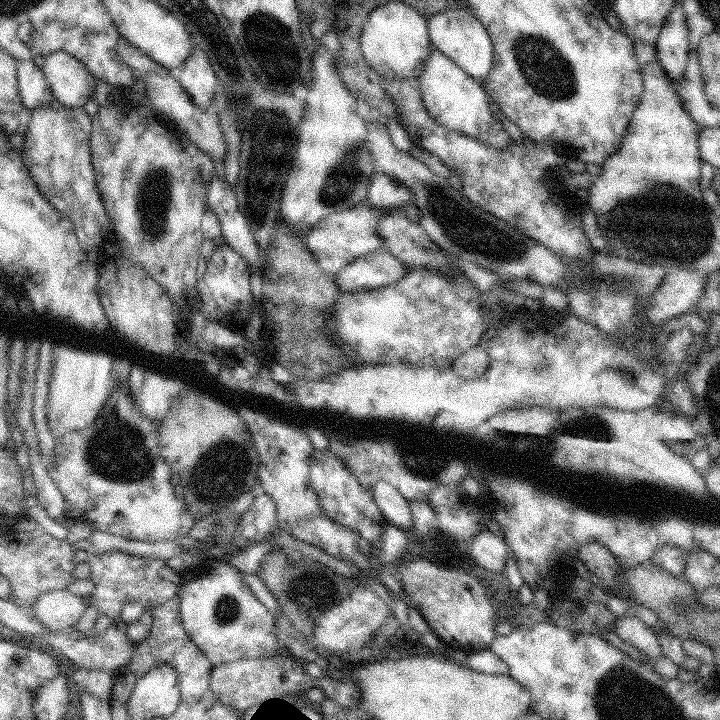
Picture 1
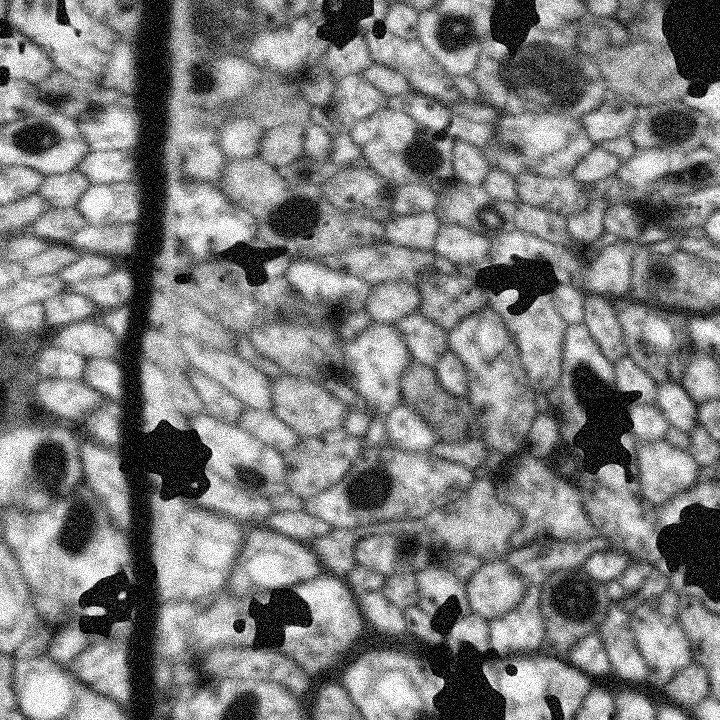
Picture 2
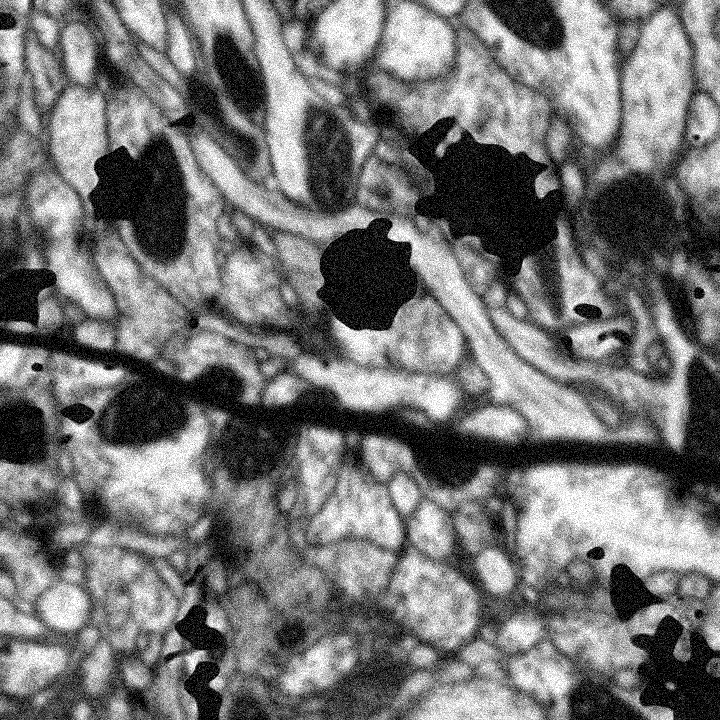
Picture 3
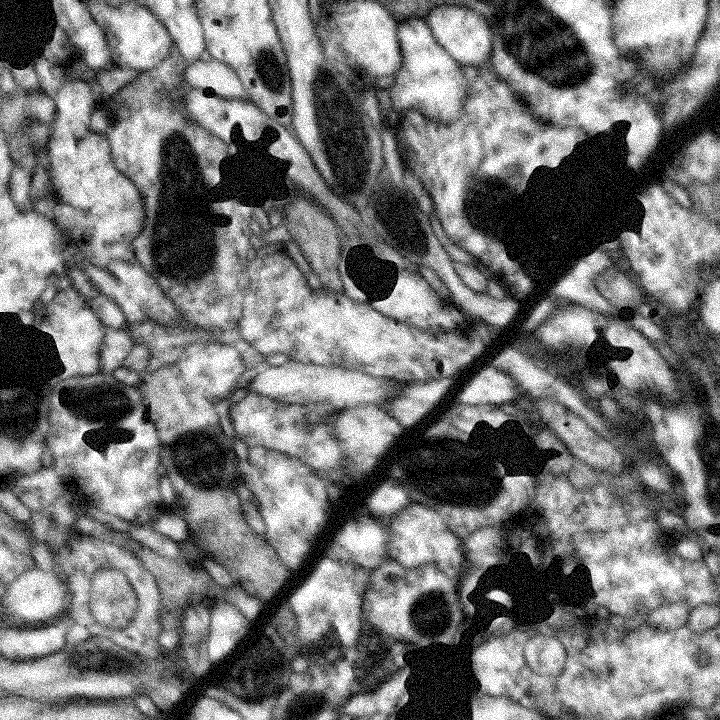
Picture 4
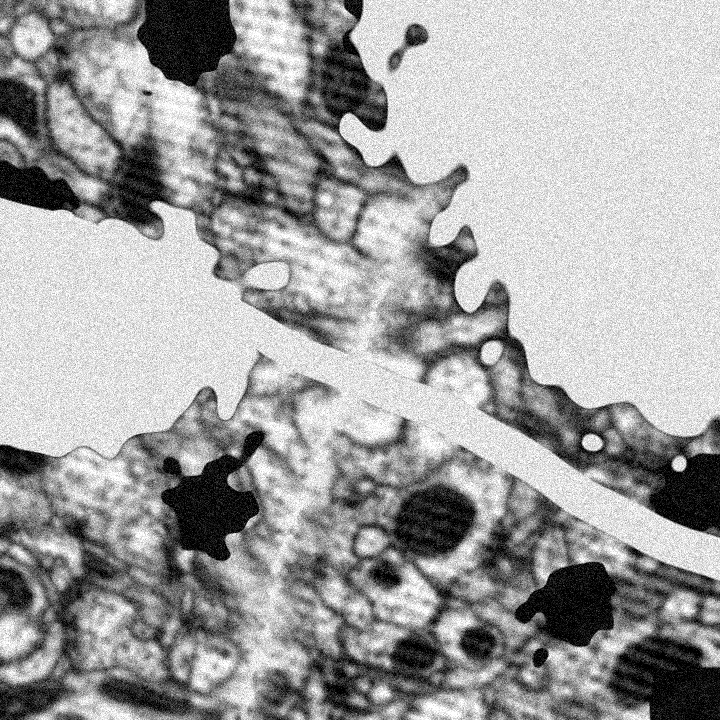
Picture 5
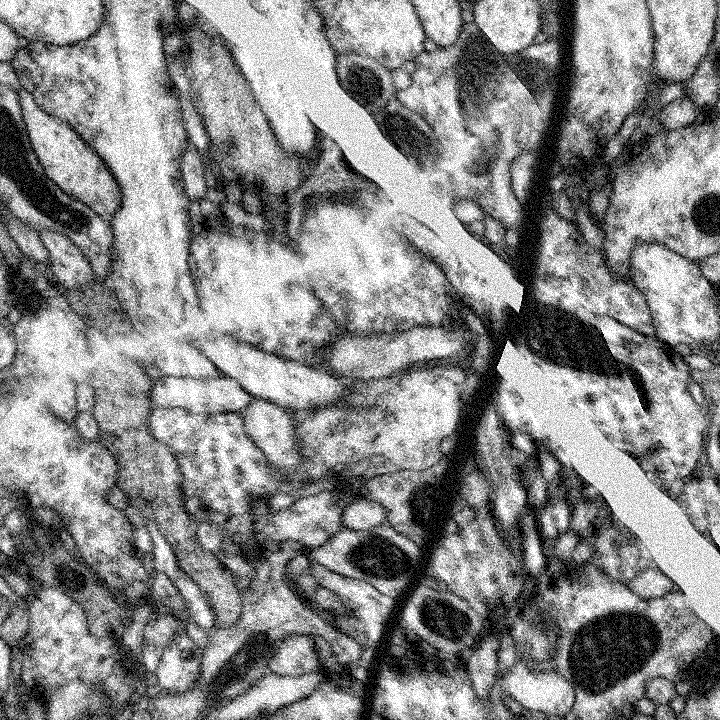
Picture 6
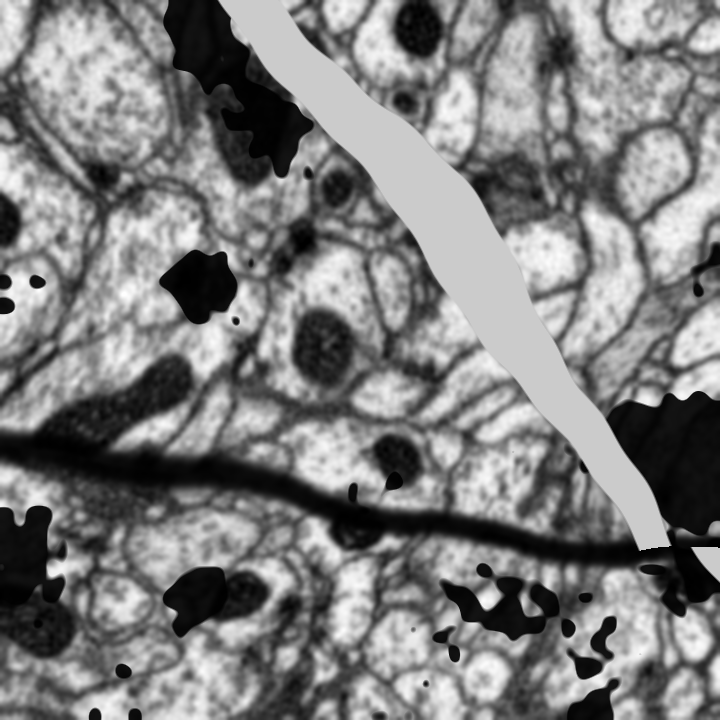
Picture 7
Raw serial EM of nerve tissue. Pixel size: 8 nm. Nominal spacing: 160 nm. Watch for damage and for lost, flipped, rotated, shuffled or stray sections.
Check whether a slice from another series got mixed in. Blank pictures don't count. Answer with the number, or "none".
2

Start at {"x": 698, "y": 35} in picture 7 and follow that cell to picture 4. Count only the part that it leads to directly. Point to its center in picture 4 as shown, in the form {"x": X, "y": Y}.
{"x": 74, "y": 104}

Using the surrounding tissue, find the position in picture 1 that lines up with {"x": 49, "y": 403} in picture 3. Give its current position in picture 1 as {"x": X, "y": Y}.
{"x": 25, "y": 438}

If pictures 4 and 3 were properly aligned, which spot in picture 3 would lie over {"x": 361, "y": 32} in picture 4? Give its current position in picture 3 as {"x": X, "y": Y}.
{"x": 328, "y": 37}

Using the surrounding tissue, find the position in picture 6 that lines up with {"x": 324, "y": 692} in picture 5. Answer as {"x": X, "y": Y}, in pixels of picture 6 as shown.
{"x": 319, "y": 653}

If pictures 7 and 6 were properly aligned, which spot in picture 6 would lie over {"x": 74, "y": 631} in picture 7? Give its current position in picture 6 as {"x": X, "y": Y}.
{"x": 570, "y": 664}

